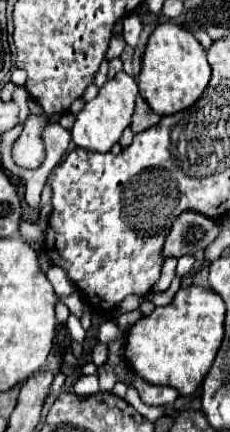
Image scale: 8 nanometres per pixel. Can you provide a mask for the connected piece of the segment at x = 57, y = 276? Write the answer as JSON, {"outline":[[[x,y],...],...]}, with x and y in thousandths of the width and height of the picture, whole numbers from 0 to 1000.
{"outline":[[[261,618],[217,623],[200,637],[209,637],[209,650],[226,655],[226,664],[235,664],[235,674],[243,674],[252,688],[287,688],[287,683],[313,683],[330,674],[322,655],[296,650],[296,637]]]}

